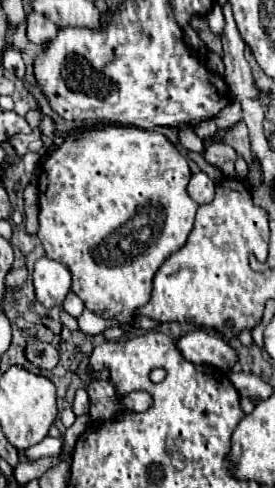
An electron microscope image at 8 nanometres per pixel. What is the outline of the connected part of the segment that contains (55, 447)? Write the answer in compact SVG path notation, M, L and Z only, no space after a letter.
M45 436L41 442L29 446L27 450L21 452L23 458L27 458L29 462L31 460L37 460L41 456L57 456L61 452L61 446L63 446L63 440L61 438L51 438L51 436Z

